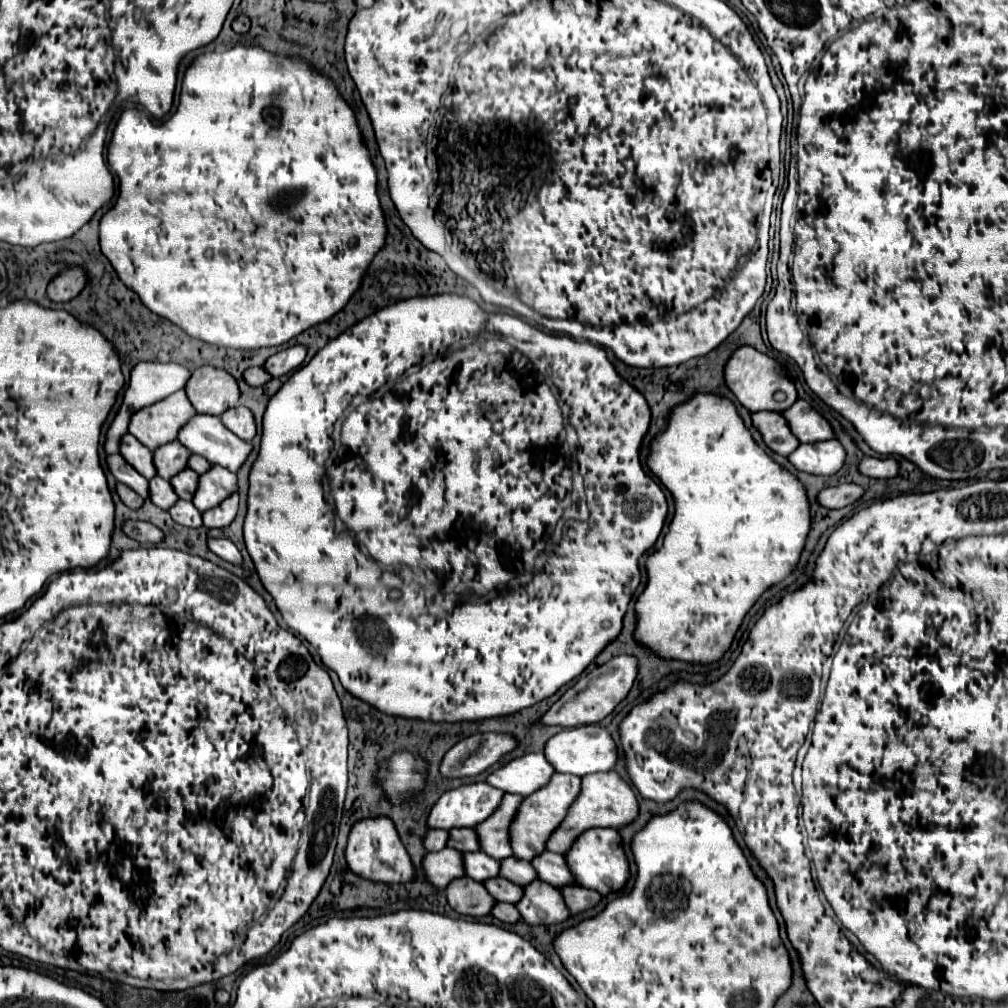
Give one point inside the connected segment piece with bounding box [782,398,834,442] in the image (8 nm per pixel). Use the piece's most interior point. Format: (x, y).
(808, 426)

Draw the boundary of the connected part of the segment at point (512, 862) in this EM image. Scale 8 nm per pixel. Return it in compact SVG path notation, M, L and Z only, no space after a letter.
M510 856L510 858L500 860L500 862L502 862L500 876L506 878L506 880L510 880L510 882L514 882L514 884L522 886L522 884L528 884L528 882L532 882L532 880L538 878L536 872L534 872L534 868L526 860L518 860L518 858Z

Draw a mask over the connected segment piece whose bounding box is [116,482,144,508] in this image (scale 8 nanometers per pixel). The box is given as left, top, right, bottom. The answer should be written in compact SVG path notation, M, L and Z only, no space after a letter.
M116 484L116 494L120 496L120 500L128 506L128 508L140 508L142 506L142 496L138 496L132 488L128 488L126 484Z

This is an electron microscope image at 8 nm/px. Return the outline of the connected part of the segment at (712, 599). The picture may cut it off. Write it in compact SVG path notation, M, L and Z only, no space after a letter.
M698 394L672 410L666 430L652 442L648 466L672 492L676 514L662 548L646 560L648 584L636 600L636 638L664 658L718 660L760 594L784 580L800 558L810 528L804 486L754 442L734 404L712 394Z

